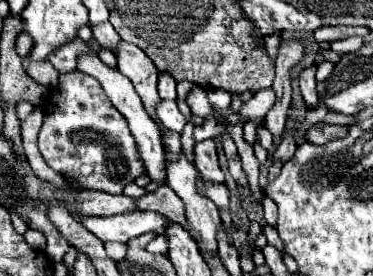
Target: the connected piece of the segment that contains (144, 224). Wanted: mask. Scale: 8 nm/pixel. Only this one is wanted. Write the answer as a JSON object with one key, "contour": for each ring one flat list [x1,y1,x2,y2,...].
{"contour":[[134,211,112,217,82,217,80,213,72,213,72,217,80,221,90,233,94,233,102,243,108,241,126,243,128,239,148,231,164,233,164,227,168,223,160,213,154,211]]}

